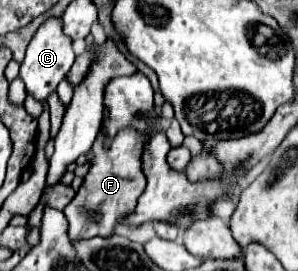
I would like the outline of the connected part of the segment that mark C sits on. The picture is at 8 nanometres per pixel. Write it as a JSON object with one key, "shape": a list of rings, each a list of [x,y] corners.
{"shape":[[[49,17],[33,35],[33,39],[27,47],[27,55],[25,55],[25,61],[21,65],[19,77],[25,81],[25,89],[29,93],[33,93],[35,99],[45,101],[47,95],[53,93],[57,89],[59,81],[67,75],[73,61],[75,61],[75,55],[73,55],[73,49],[71,49],[71,39],[67,39],[67,35],[63,35],[61,19]]]}

